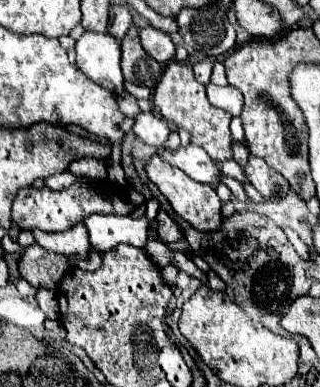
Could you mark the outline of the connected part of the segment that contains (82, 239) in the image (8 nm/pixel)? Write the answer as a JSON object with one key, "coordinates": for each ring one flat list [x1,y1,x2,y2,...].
{"coordinates":[[77,224,73,226,73,230,65,230,61,234,49,234,49,232,41,232,41,230,33,230,35,242,43,248,47,248,49,252,57,252,57,254,65,254,65,256,75,256,81,260,87,260,91,242,89,242,89,234,85,230,85,224]]}

